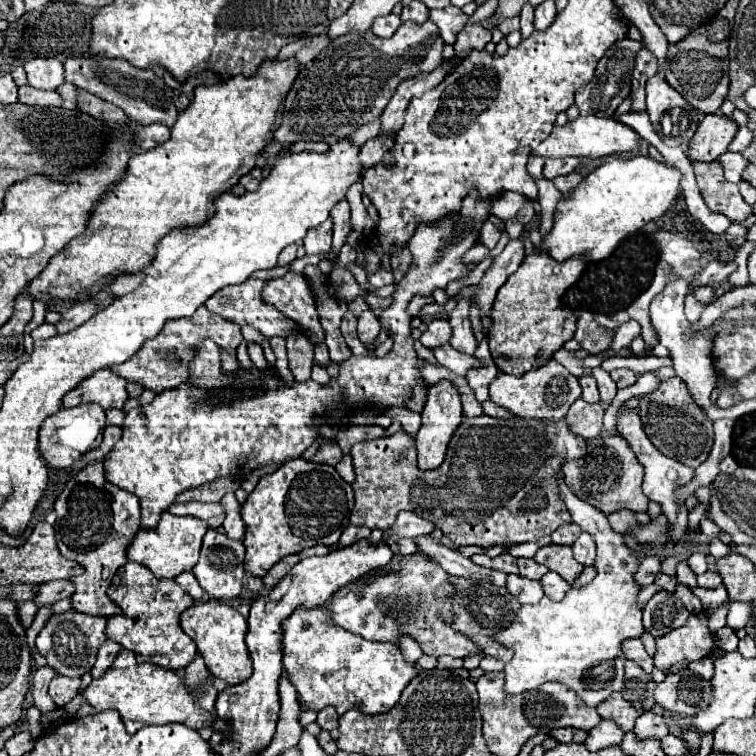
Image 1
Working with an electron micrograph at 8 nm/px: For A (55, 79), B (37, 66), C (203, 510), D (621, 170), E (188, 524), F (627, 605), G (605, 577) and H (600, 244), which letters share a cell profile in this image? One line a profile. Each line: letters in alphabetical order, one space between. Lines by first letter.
A B
C
D H
E
F G

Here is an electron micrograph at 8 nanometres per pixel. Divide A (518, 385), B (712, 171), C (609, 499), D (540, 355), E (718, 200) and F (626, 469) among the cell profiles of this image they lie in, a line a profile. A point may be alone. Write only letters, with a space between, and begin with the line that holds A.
A
B E
C F
D

